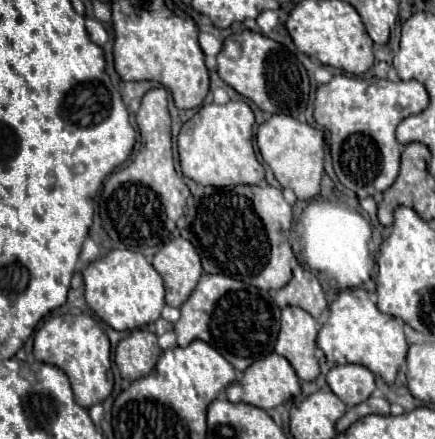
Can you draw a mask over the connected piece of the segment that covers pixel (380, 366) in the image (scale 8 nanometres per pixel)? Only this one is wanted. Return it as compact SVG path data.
M352 288L338 294L338 298L330 304L328 322L320 328L316 342L330 362L362 364L370 368L370 372L378 374L386 384L394 384L408 352L404 322L390 314L382 314L374 296L364 288Z

